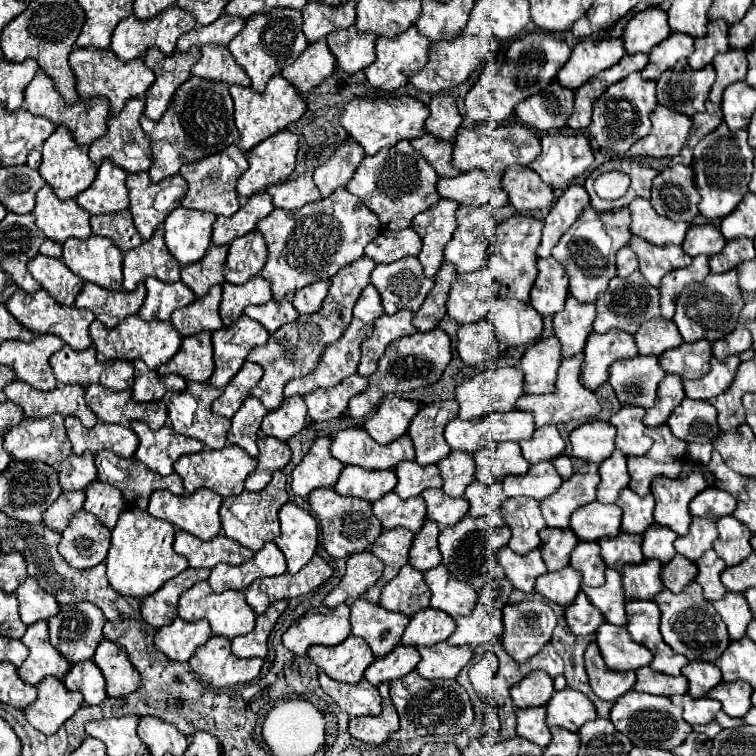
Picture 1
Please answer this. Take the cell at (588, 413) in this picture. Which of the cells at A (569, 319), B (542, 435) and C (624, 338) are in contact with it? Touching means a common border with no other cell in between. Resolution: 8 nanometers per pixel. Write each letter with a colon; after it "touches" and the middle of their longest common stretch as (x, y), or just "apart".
A: touches (572, 356)
B: touches (547, 424)
C: touches (579, 375)

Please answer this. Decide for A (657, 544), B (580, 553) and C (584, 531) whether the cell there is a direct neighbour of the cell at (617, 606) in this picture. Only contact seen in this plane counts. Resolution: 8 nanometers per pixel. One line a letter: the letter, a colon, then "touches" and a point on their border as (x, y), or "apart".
A: apart
B: touches (597, 586)
C: apart

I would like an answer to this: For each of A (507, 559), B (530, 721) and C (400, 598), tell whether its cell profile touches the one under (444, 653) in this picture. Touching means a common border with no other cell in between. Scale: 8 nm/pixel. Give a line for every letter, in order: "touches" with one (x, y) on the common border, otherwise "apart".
A: apart
B: apart
C: apart

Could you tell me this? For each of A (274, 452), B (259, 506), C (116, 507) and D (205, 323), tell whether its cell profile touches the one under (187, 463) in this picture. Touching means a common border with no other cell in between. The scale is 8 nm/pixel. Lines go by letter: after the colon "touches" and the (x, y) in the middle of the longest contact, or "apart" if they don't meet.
A: touches (250, 473)
B: touches (232, 496)
C: apart
D: apart

